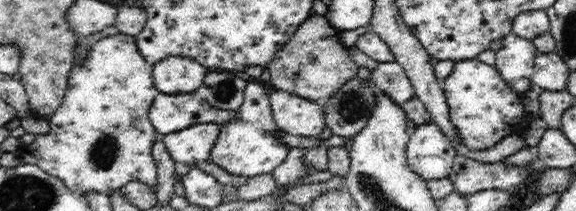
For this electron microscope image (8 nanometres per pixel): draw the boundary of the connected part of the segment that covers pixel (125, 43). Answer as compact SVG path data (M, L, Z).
M120 32L87 47L85 58L73 65L69 73L66 96L61 106L49 116L50 131L29 145L18 144L16 153L21 163L36 165L47 174L61 179L65 186L83 194L97 191L109 195L131 181L155 188L157 165L152 151L153 144L161 140L161 136L149 120L149 109L160 92L154 85L152 70L153 65L139 52L134 36Z

